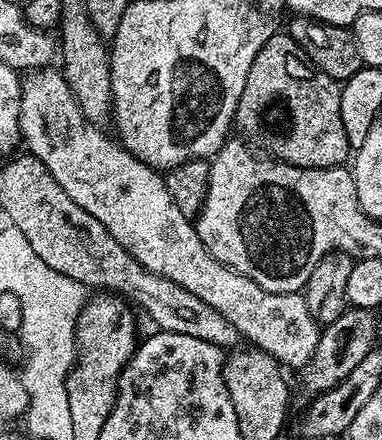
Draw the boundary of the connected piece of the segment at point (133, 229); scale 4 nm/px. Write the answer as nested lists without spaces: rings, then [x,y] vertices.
[[[48,67],[37,72],[33,81],[25,80],[20,90],[20,135],[23,148],[28,148],[33,158],[40,161],[50,171],[50,175],[82,207],[82,211],[90,211],[118,243],[130,254],[142,267],[146,267],[151,273],[159,277],[170,279],[178,283],[178,287],[186,287],[202,303],[210,303],[214,311],[218,311],[230,323],[234,323],[243,338],[252,341],[255,348],[270,354],[281,366],[293,371],[303,369],[304,365],[314,355],[314,347],[318,347],[321,325],[310,315],[308,298],[303,292],[299,293],[271,293],[258,283],[246,279],[238,271],[234,271],[228,265],[224,265],[218,259],[208,254],[208,249],[202,243],[202,239],[196,233],[195,224],[174,203],[170,195],[165,178],[157,170],[142,163],[132,156],[127,149],[121,147],[115,140],[108,141],[103,128],[97,127],[86,120],[70,87],[64,81],[63,72],[56,67]]]

